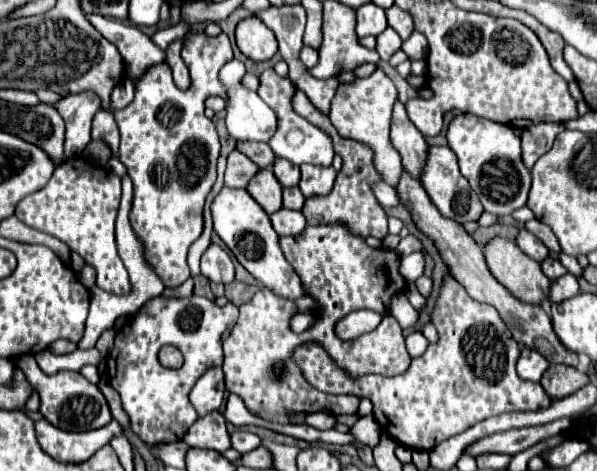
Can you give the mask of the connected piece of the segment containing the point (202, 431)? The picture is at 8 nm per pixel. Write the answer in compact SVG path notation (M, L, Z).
M211 412L203 418L197 418L197 422L187 430L183 438L189 446L195 448L209 448L215 452L225 452L231 448L231 436L227 432L227 424L221 412Z

